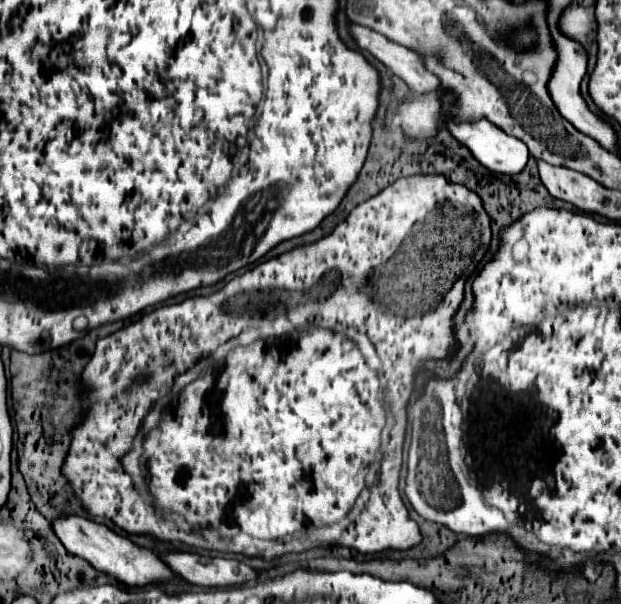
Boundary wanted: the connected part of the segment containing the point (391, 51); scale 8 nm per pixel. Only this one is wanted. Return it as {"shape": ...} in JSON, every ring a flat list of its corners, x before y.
{"shape":[[357,23,349,25,349,33,359,49,369,51,375,59,379,59,387,69,391,69,397,77,401,77,411,91,427,93,439,85,439,79,425,71,419,55,411,49,385,39,381,33,361,27]]}

